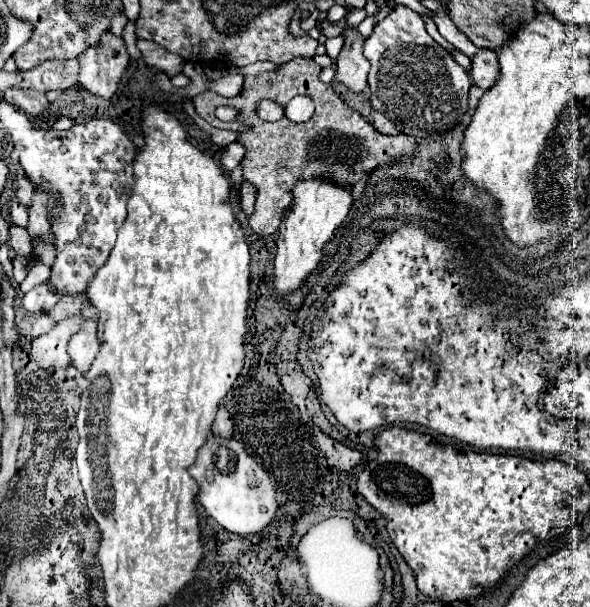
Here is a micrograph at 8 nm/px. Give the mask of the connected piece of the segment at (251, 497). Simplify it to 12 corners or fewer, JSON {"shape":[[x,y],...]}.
{"shape":[[210,434],[188,474],[206,514],[256,534],[276,514],[268,474]]}

